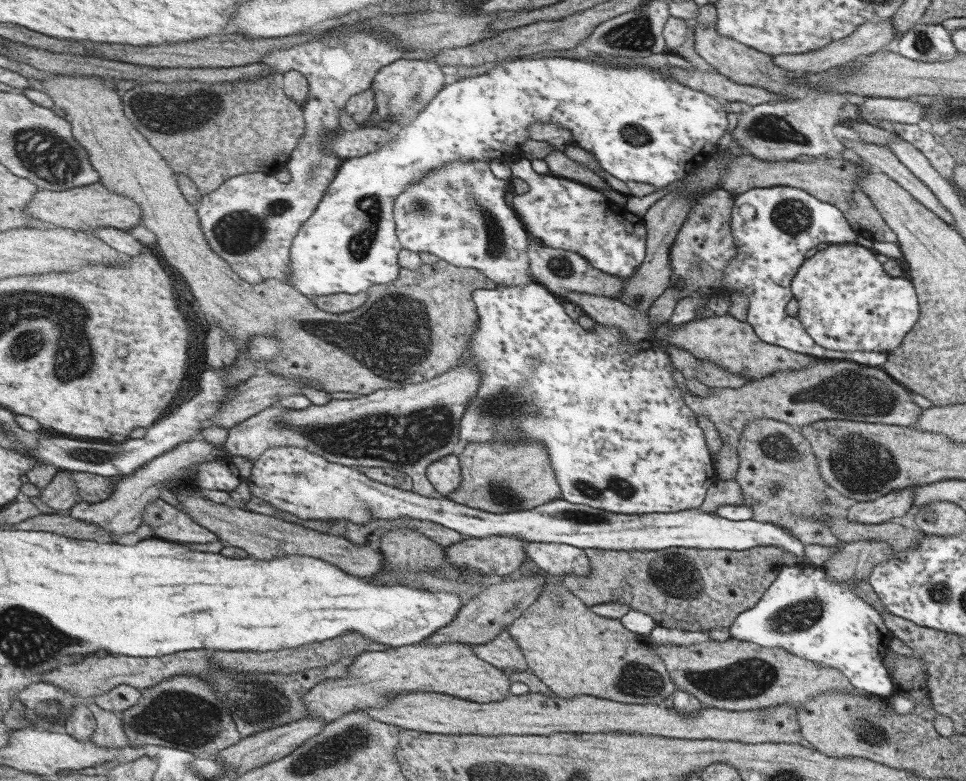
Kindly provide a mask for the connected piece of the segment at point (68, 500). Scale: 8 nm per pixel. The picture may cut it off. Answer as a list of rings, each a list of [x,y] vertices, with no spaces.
[[[61,470],[53,482],[41,490],[41,496],[37,496],[45,506],[61,510],[61,512],[69,512],[73,506],[79,504],[81,494],[79,494],[79,486],[77,480],[73,480],[71,472]]]

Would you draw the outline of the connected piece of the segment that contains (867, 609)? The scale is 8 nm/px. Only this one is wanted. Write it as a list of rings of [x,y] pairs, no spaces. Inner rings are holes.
[[[799,562],[793,568],[781,568],[761,600],[733,620],[729,636],[769,648],[781,646],[811,662],[837,668],[857,692],[877,698],[891,698],[895,694],[895,684],[881,666],[887,638],[881,614],[857,598],[849,584],[825,578],[817,566]]]

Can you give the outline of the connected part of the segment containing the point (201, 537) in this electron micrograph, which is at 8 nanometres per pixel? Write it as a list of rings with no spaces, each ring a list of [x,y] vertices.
[[[155,500],[147,504],[143,510],[143,524],[147,524],[155,538],[159,540],[171,540],[171,542],[185,542],[185,544],[207,544],[221,540],[215,532],[195,522],[189,514],[183,510],[177,510],[165,500]]]

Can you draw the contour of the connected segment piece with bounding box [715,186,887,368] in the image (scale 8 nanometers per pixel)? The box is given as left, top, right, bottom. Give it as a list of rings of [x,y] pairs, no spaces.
[[[791,186],[753,188],[735,196],[733,210],[729,210],[729,232],[733,236],[733,246],[737,252],[725,264],[721,286],[715,288],[715,292],[721,296],[743,294],[747,298],[745,320],[763,342],[817,360],[855,362],[869,368],[879,368],[885,362],[887,354],[873,350],[827,350],[813,342],[801,320],[785,314],[787,300],[791,298],[789,280],[793,280],[793,276],[803,266],[807,250],[821,246],[821,242],[827,242],[829,246],[835,242],[855,240],[853,228],[849,228],[849,222],[837,206],[821,202],[817,196]]]

